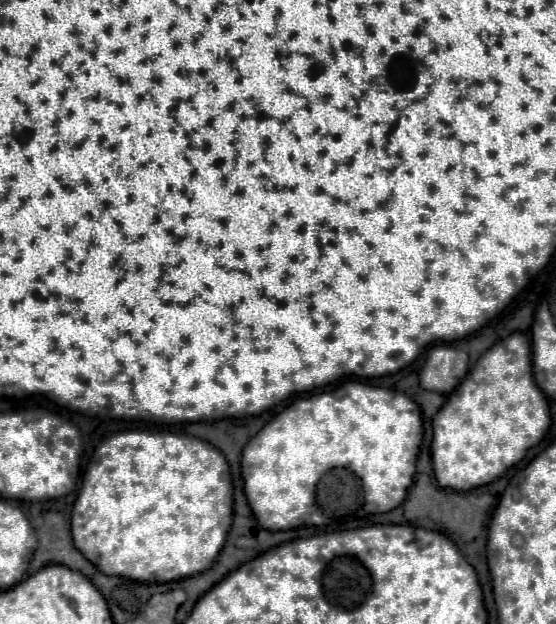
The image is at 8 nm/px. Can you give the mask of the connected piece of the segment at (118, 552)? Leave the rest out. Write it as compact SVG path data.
M127 430L107 437L94 450L72 512L74 546L104 574L136 582L172 582L214 566L234 514L228 462L212 444L187 433Z

